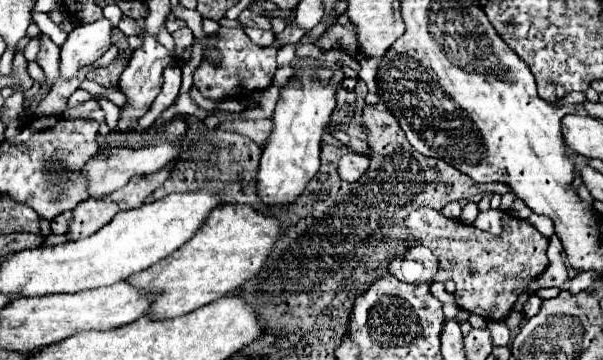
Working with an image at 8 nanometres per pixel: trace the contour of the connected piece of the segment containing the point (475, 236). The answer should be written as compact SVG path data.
M430 207L414 209L406 219L404 227L424 247L430 247L440 261L436 281L452 279L456 283L458 307L478 313L488 321L502 321L512 311L518 295L538 279L548 267L548 237L544 237L526 219L514 217L504 211L502 233L490 235L472 225L464 225L460 219L446 219L442 211Z

